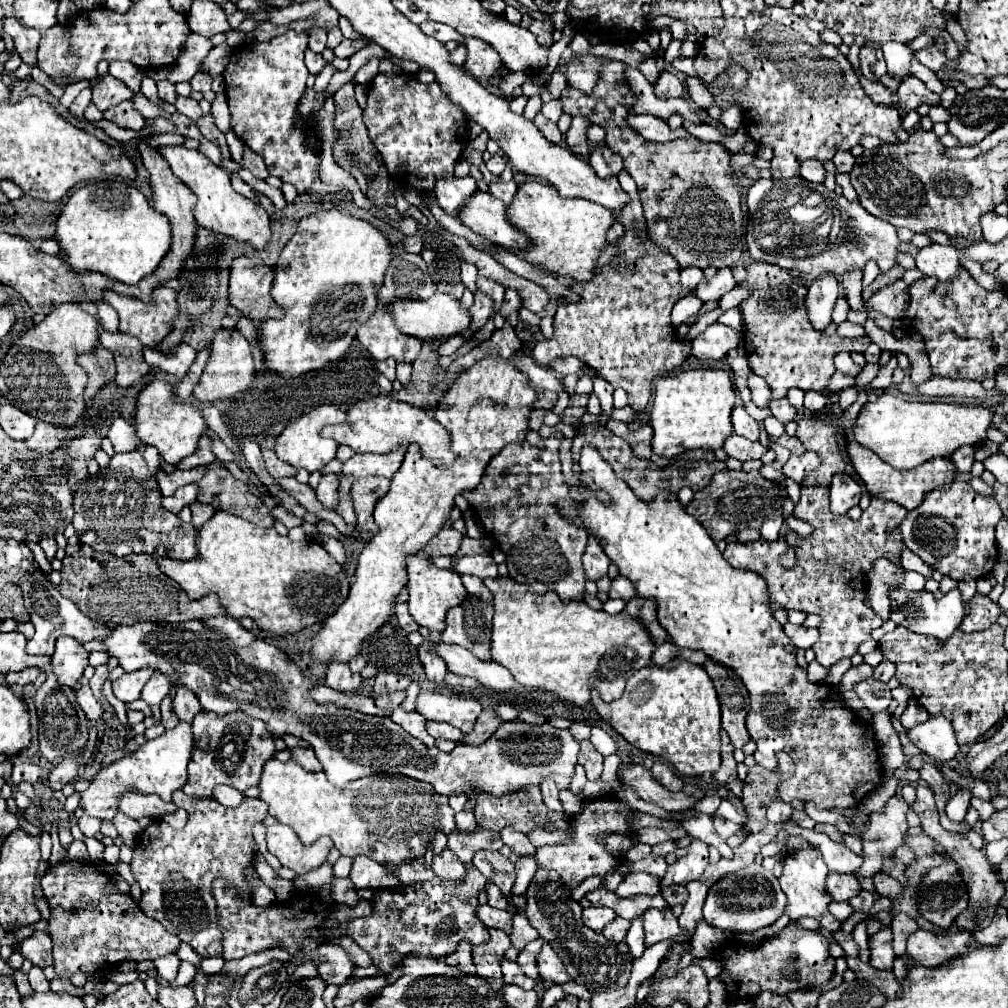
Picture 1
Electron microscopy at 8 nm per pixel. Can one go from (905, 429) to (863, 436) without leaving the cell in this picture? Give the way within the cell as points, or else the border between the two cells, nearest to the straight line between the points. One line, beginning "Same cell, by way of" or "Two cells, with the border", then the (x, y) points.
Same cell, by way of (884, 432)

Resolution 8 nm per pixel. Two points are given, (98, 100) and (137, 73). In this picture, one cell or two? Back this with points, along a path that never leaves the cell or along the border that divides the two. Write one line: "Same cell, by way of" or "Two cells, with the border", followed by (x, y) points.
Two cells, with the border (108, 73), (111, 74), (111, 76), (118, 78), (121, 82), (124, 82), (129, 88), (131, 88), (131, 90), (137, 92)

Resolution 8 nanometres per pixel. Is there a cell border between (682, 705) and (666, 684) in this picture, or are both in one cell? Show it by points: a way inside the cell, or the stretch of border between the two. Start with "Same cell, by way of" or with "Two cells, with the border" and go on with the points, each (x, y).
Same cell, by way of (669, 702)

